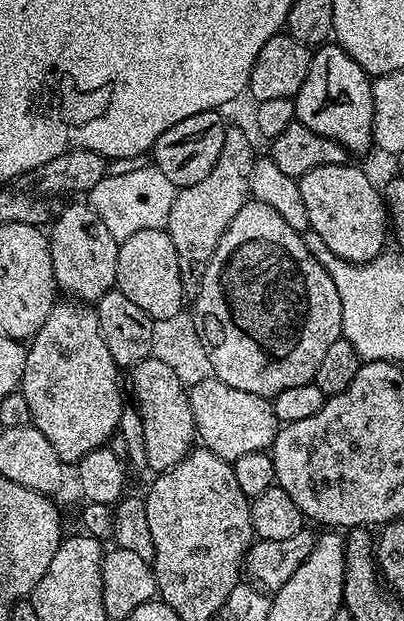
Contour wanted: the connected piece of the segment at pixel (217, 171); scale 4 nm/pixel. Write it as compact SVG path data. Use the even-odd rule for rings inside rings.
M228 129L221 154L209 174L191 187L176 189L165 229L173 240L173 248L177 248L177 264L181 268L184 295L194 296L197 293L201 276L205 276L205 268L209 260L213 260L217 244L221 244L221 236L225 236L229 224L233 224L233 216L237 216L237 212L241 212L241 208L251 198L249 176L253 176L256 157L257 151L251 147L246 132Z

